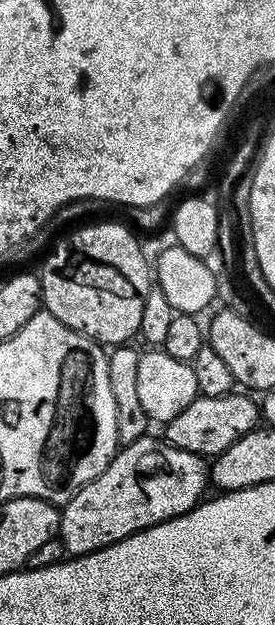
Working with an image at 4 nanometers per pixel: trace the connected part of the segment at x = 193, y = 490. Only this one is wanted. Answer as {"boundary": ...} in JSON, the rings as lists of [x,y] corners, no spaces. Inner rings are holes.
{"boundary":[[[147,436],[122,446],[108,464],[108,468],[104,468],[104,472],[100,472],[96,480],[84,484],[84,488],[77,490],[70,497],[70,501],[61,507],[62,522],[58,525],[58,534],[67,555],[77,556],[108,548],[136,532],[180,516],[203,501],[207,493],[206,486],[208,487],[207,459],[201,454],[184,452],[184,448],[176,448],[171,442],[158,438]]]}

